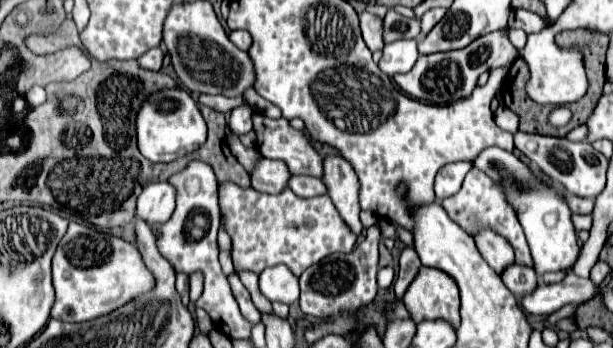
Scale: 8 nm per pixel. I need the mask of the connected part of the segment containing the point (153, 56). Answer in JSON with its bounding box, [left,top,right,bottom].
[137,48,163,70]

